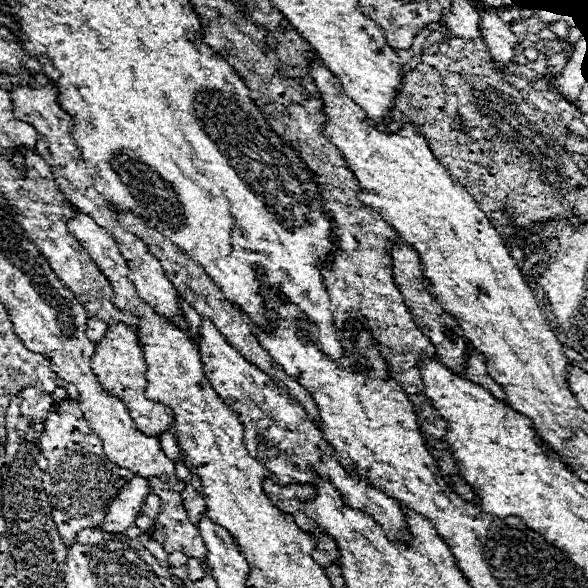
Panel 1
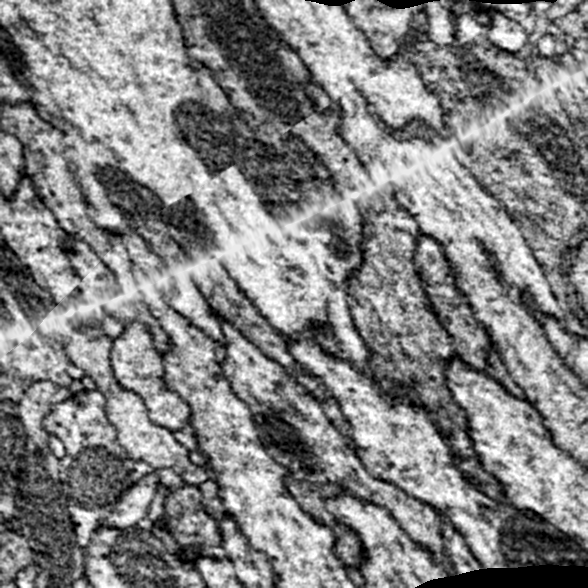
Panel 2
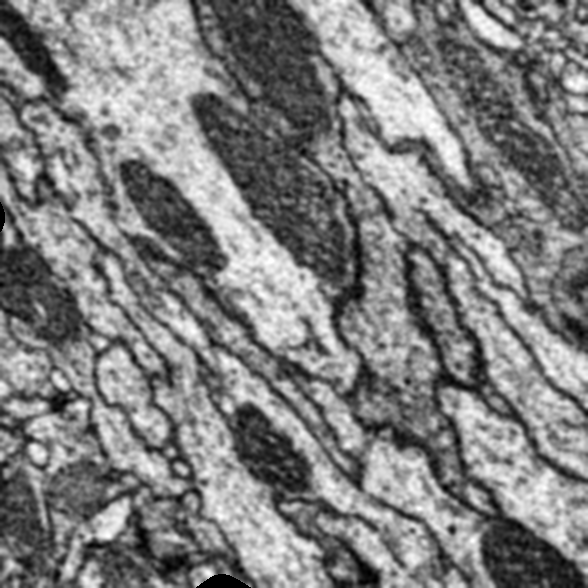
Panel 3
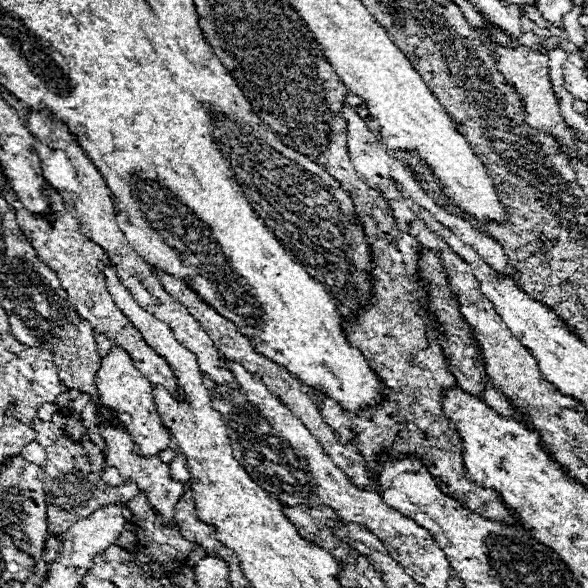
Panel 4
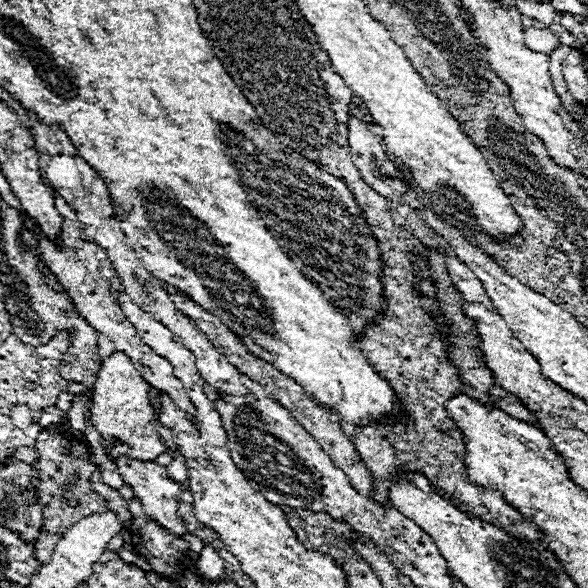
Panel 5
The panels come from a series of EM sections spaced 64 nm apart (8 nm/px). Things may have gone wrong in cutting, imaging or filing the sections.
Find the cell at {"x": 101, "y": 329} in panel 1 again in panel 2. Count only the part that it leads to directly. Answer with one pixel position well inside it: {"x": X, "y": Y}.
{"x": 114, "y": 329}

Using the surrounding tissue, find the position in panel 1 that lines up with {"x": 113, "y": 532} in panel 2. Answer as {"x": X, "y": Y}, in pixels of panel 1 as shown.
{"x": 96, "y": 542}

